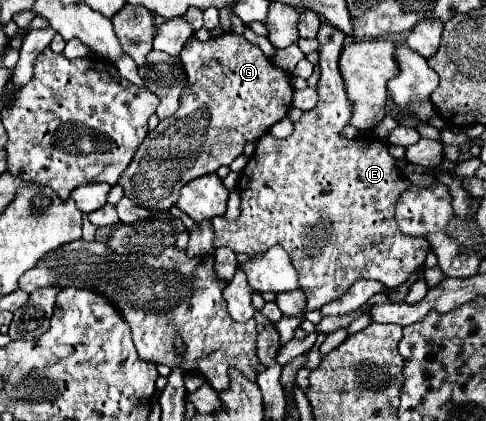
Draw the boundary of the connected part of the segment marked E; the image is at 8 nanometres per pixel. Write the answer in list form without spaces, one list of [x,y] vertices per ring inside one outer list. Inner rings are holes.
[[[325,22],[319,28],[317,40],[321,68],[321,80],[317,84],[317,106],[309,112],[303,112],[291,136],[279,140],[271,134],[265,134],[261,140],[257,140],[255,154],[241,172],[237,186],[241,192],[241,216],[235,222],[225,220],[225,216],[213,218],[213,244],[217,248],[229,246],[233,252],[255,256],[257,252],[265,252],[271,246],[281,244],[289,252],[289,258],[299,274],[299,288],[307,298],[305,312],[319,310],[323,304],[341,298],[361,278],[377,280],[387,288],[397,288],[417,270],[417,266],[425,262],[431,250],[427,240],[401,236],[397,222],[393,220],[393,204],[397,202],[397,196],[409,188],[409,180],[395,168],[395,158],[389,156],[387,144],[377,138],[345,140],[339,136],[341,128],[347,126],[351,116],[351,104],[345,96],[343,80],[339,74],[339,54],[343,50],[345,34]]]

